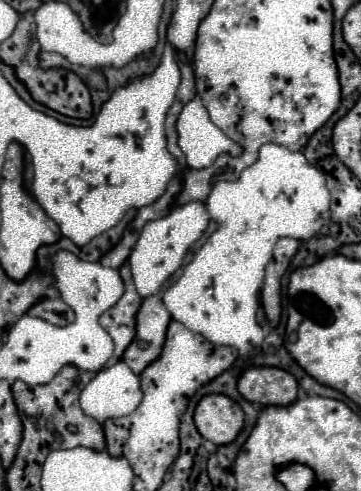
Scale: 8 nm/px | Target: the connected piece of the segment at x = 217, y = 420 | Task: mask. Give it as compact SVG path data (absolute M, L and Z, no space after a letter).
M205 395L195 409L199 433L215 445L229 445L243 429L245 413L227 395Z

